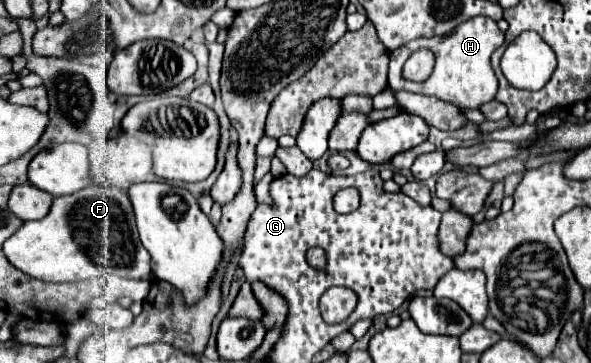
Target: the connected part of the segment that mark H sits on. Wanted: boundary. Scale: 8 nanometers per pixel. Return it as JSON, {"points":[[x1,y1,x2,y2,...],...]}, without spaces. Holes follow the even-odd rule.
{"points":[[477,16,469,22,463,22,447,36,433,36,433,38,421,38,411,40,409,44,397,48,391,52,391,64,389,64,389,86,393,90,405,90,415,92,423,96,435,96,443,102,455,104,459,108,479,108,487,102,491,102,497,94,497,76,491,66,491,54,503,44,503,32,497,28,495,20,489,20,485,16],[419,48,429,48,435,54,435,68,427,82,409,82,401,76,401,68,405,60]]}

